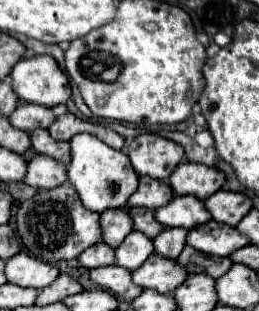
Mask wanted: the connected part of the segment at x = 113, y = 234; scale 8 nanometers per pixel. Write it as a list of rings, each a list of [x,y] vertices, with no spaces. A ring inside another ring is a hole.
[[[127,207],[109,209],[101,213],[103,241],[111,247],[119,247],[119,243],[133,231],[133,219],[129,219]]]

